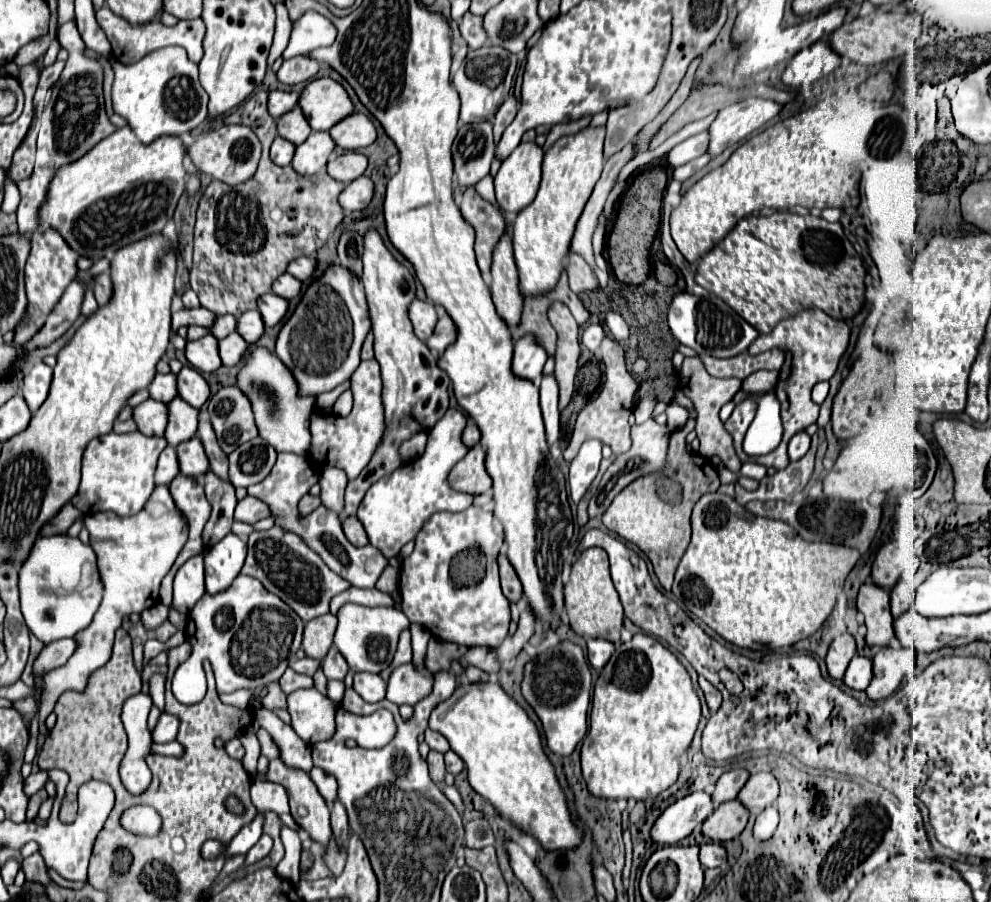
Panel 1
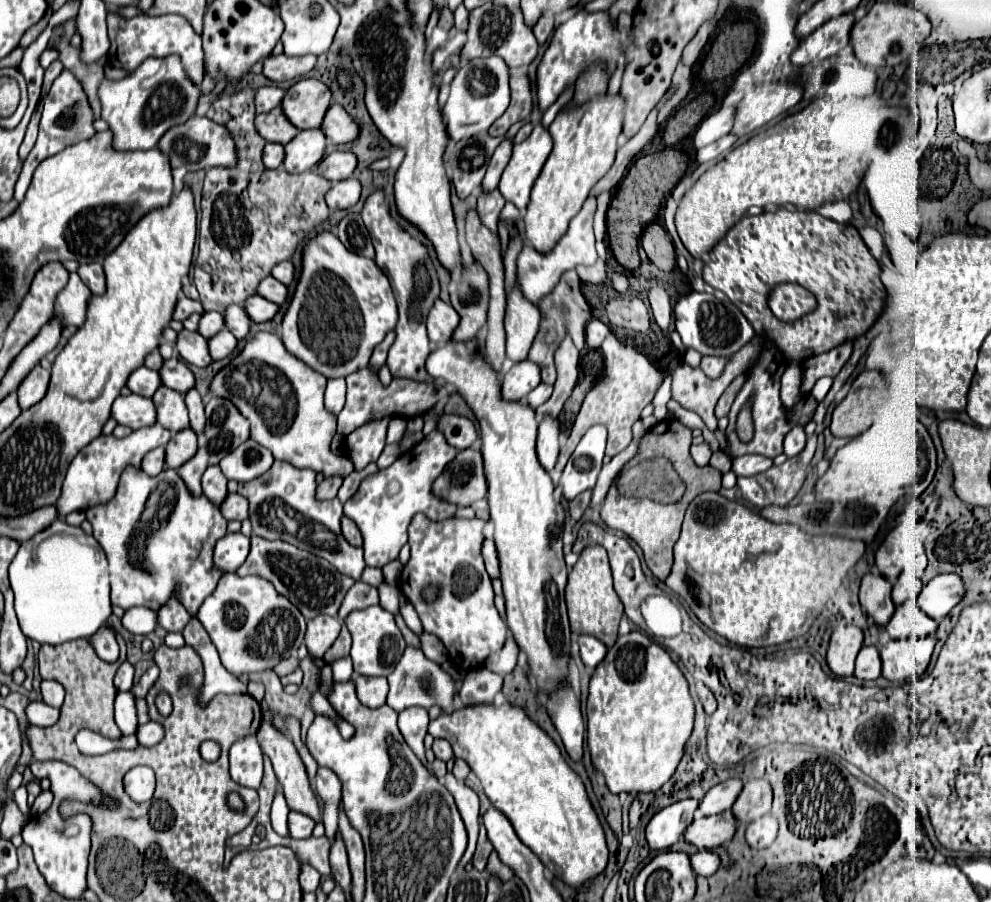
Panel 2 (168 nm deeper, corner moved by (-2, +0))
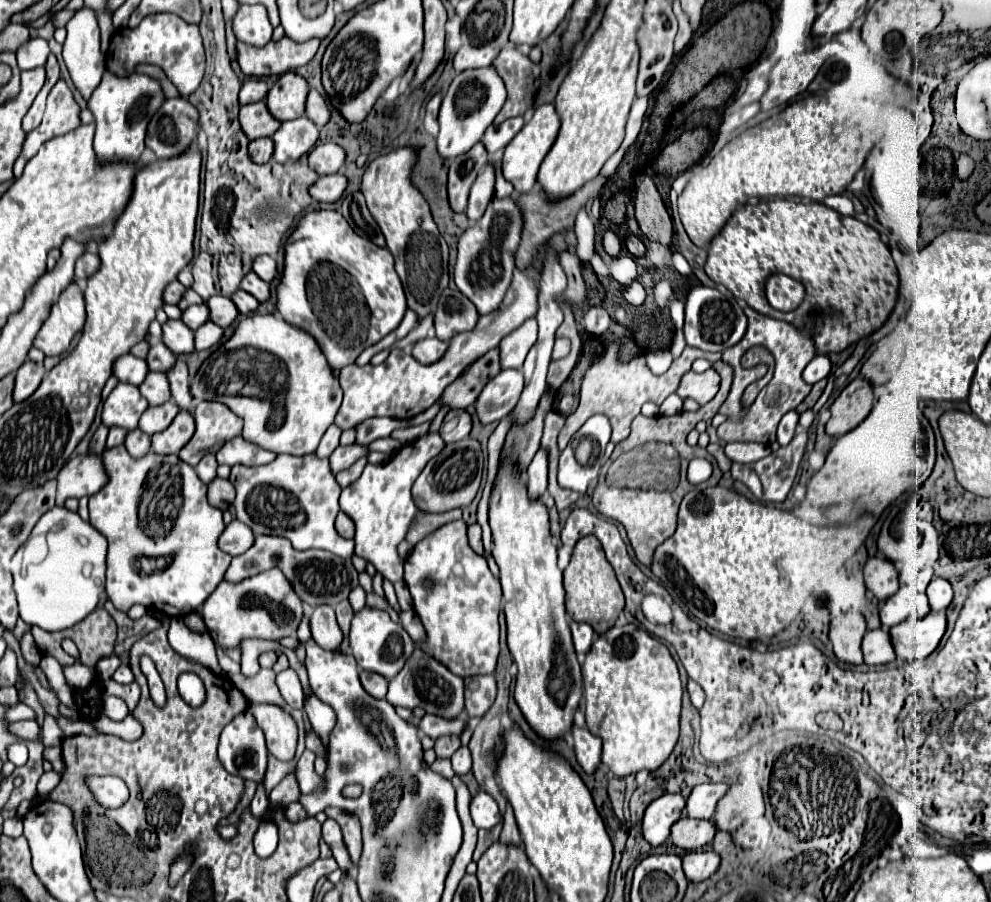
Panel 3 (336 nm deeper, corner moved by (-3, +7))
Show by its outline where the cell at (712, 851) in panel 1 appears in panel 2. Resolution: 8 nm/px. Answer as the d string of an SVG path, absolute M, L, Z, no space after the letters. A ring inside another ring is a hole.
M698 850L690 860L698 876L712 876L720 866L720 856L712 850Z

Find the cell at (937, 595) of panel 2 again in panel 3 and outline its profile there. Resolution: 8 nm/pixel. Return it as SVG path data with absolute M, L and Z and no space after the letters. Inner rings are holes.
M933 577L933 581L927 587L927 597L933 611L945 611L953 599L951 583L941 577Z

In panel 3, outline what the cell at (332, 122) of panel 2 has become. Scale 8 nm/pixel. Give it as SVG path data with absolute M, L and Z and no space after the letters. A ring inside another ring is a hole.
M309 89L307 101L305 101L305 115L317 127L323 127L329 121L329 107L327 107L327 99L325 99L325 93L323 91Z

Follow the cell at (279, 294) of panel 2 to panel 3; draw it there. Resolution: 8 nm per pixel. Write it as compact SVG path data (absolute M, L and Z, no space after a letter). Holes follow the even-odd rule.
M253 271L247 273L247 275L243 277L243 281L241 281L241 289L247 291L249 295L253 295L259 303L267 301L267 297L269 297L269 283L265 283L263 279L259 279Z

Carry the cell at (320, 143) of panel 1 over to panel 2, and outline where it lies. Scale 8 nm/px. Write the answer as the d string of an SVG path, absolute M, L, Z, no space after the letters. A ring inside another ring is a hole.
M302 130L292 142L284 146L284 168L290 174L302 174L316 166L326 150L326 136L322 130Z

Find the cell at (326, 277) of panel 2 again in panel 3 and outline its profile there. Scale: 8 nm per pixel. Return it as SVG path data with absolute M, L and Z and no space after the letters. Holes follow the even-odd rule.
M337 211L305 213L285 245L283 273L277 285L277 311L287 323L309 331L333 369L351 365L359 353L395 331L407 311L407 299L401 279L393 267L393 255L385 247L377 247L369 239L359 237L353 227Z

